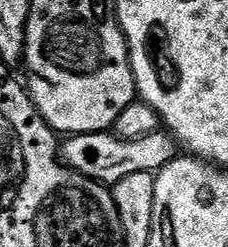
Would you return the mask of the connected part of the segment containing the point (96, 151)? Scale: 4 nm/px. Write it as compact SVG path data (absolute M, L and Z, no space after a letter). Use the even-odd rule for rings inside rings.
M164 129L137 139L122 139L111 130L95 131L65 138L62 143L62 158L68 166L105 185L115 185L122 181L122 177L130 177L134 173L158 172L177 155L178 144Z

